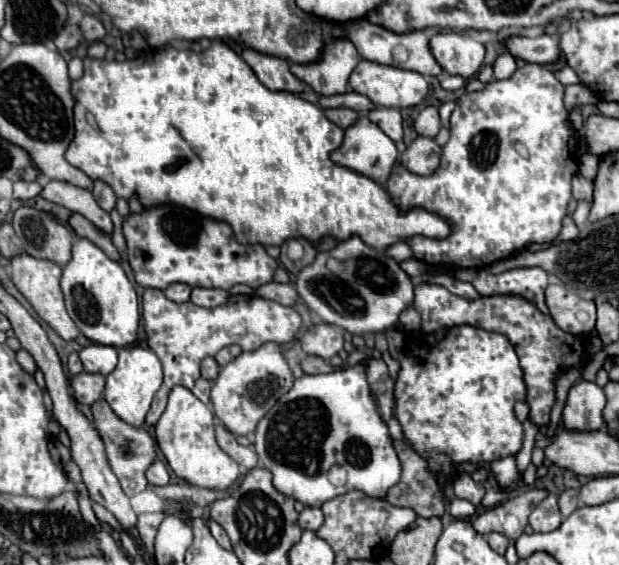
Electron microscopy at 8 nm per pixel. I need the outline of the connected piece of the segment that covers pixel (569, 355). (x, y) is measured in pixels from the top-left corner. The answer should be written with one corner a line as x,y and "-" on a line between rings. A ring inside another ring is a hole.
422,282
416,286
414,308
422,316
422,332
426,334
460,324
470,324
488,332
504,334
520,358
520,368
524,372
524,384
526,384
526,404
530,406
528,420
534,422
536,426
546,426
550,422
548,414
554,404
556,378
568,368
578,366
588,358
584,338
558,330
558,326
554,326
550,316
540,314
532,302
520,296
490,296
490,298
466,300
448,292
444,286

